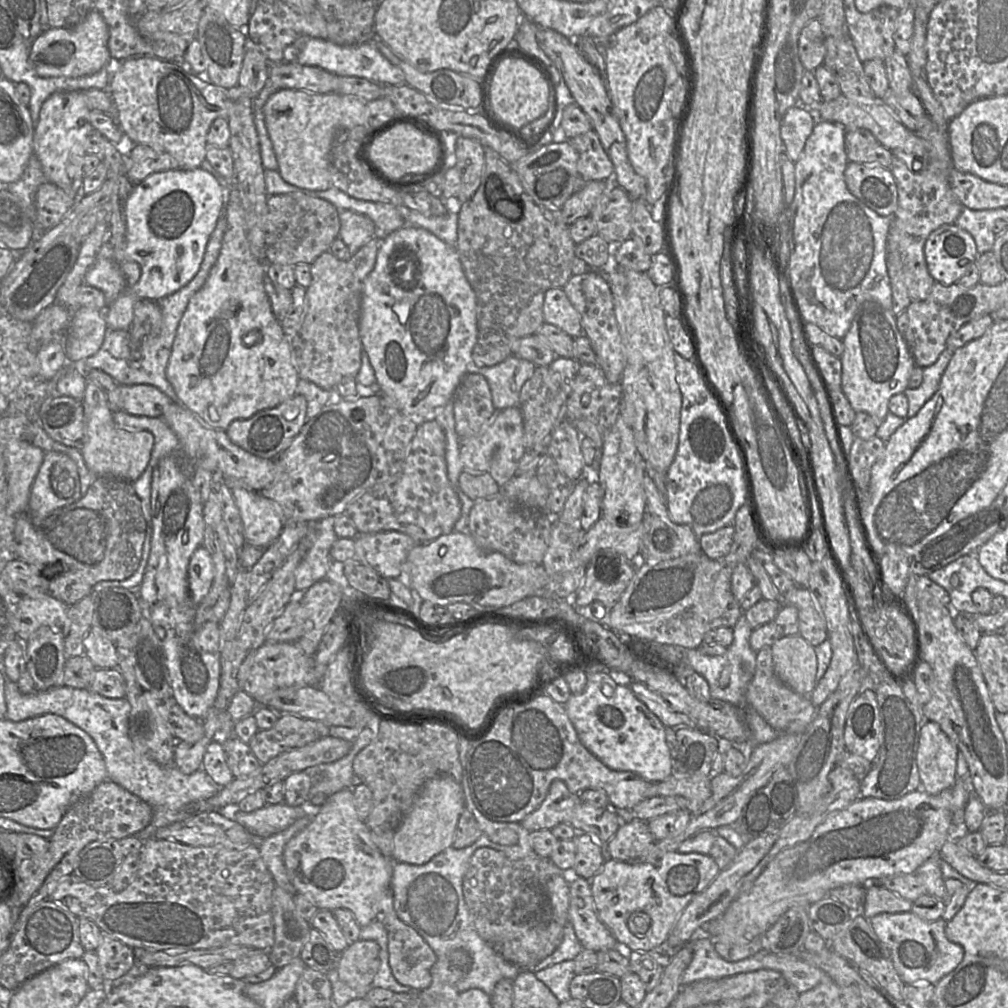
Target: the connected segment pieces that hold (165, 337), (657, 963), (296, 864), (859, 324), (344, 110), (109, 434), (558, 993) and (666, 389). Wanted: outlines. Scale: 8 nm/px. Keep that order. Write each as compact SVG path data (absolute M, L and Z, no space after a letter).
M222 215L218 220L215 230L212 232L206 246L203 261L200 269L195 277L183 288L177 292L157 301L162 313L162 327L158 336L148 341L144 346L143 351L139 354L131 354L130 343L134 342L139 330L142 328L147 308L147 301L139 300L134 306L133 321L128 330L115 330L107 328L102 346L96 354L85 359L82 363L70 364L74 367L81 367L82 370L98 369L110 375L118 384L122 385L137 385L148 384L157 387L162 391L171 402L178 402L177 395L166 378L166 368L171 355L172 345L176 336L179 321L188 305L190 298L202 287L206 281L211 267L216 262L220 249L223 234L227 222Z
M660 950L652 952L627 952L631 971L637 974L644 983L647 992L657 986L664 972L665 963L670 957Z
M345 788L329 796L311 822L288 841L283 858L288 878L298 893L307 897L320 910L352 911L362 928L375 920L379 903L390 891L394 861L380 852L365 822L359 818L354 805L353 788Z
M875 302L861 304L852 319L851 326L842 338L844 350L841 389L856 412L866 412L876 421L882 421L889 413L888 403L895 394L908 388L908 381L915 367L913 358L902 333L896 325L896 314Z
M280 89L267 100L263 113L278 172L287 183L308 191L324 191L332 187L330 151L337 133L343 129L368 126L367 103L340 93Z
M87 380L82 404L85 433L81 451L86 466L97 476L134 482L149 464L154 436L148 431L130 432L116 428L107 396L93 380Z
M567 960L556 963L544 970L538 970L535 972L535 976L550 989L561 1003L571 999L569 987L576 975L574 967L574 960Z
M619 265L606 275L606 281L612 291L615 317L626 356L626 366L619 384L623 392L620 415L631 429L636 447L647 467L653 468L659 475L665 476L678 447L682 393L677 382L677 364L674 358L676 352L665 325L667 314L663 310L659 298L659 290L662 287L654 284L648 271L638 272Z

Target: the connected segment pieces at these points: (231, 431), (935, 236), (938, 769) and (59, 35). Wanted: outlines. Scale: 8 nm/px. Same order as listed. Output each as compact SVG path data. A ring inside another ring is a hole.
M295 394L274 408L260 411L248 419L235 420L226 429L232 443L263 459L277 459L294 441L307 421L307 401Z
M953 223L942 225L929 235L924 255L935 282L951 285L969 270L979 254L973 236Z
M927 721L921 730L918 770L920 788L933 795L950 788L958 777L966 777L963 756L940 726L932 721Z
M92 9L78 24L68 28L45 28L33 41L29 63L45 78L76 78L99 72L111 61L108 49L109 28L103 16Z

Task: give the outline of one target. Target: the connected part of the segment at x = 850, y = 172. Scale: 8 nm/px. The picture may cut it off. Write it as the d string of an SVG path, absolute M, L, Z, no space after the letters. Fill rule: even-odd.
M849 162L844 172L848 190L877 214L893 216L898 201L895 178L879 164Z

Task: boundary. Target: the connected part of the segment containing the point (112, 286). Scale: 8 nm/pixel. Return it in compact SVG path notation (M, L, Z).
M108 242L104 243L92 267L86 273L85 284L99 289L108 305L126 289L126 280L113 259Z

